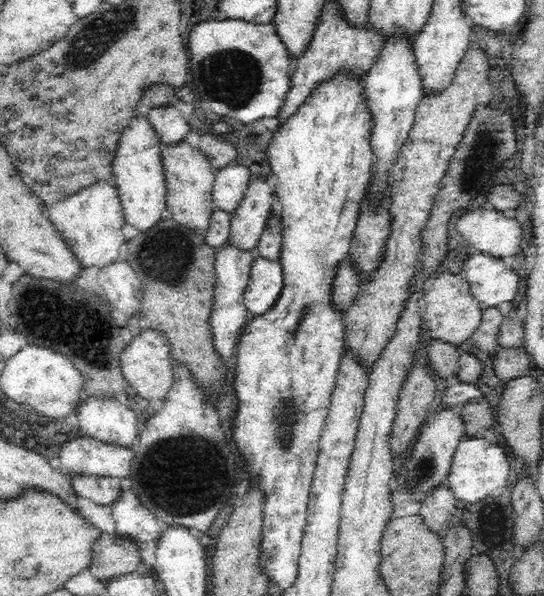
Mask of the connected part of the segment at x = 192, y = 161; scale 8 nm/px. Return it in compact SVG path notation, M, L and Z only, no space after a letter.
M187 142L174 147L161 143L164 176L166 176L168 216L179 225L184 225L198 233L210 226L213 213L213 189L216 171L208 159Z

